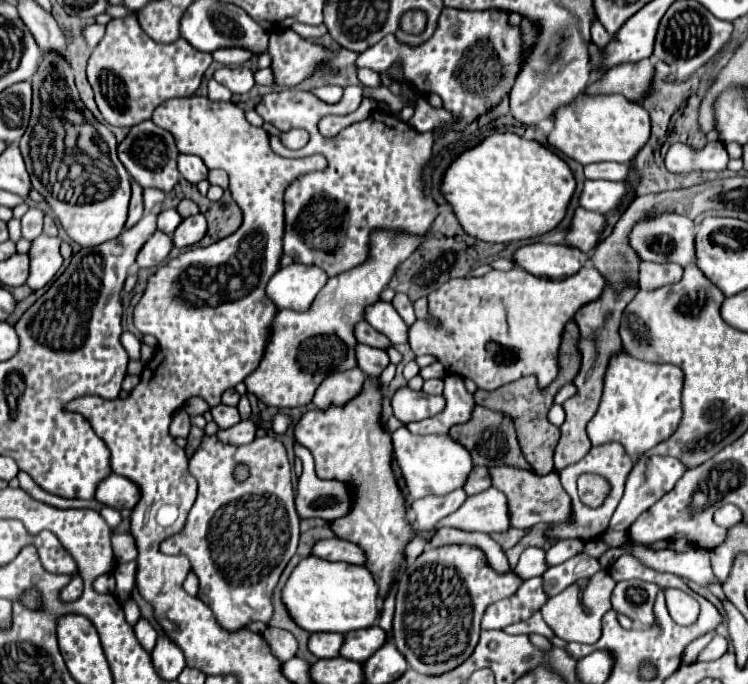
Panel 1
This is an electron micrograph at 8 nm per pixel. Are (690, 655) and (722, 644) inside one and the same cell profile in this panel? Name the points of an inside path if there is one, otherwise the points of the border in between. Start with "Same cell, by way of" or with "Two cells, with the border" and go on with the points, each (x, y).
Two cells, with the border (696, 662), (696, 657), (700, 655), (700, 651), (712, 641), (716, 634)

